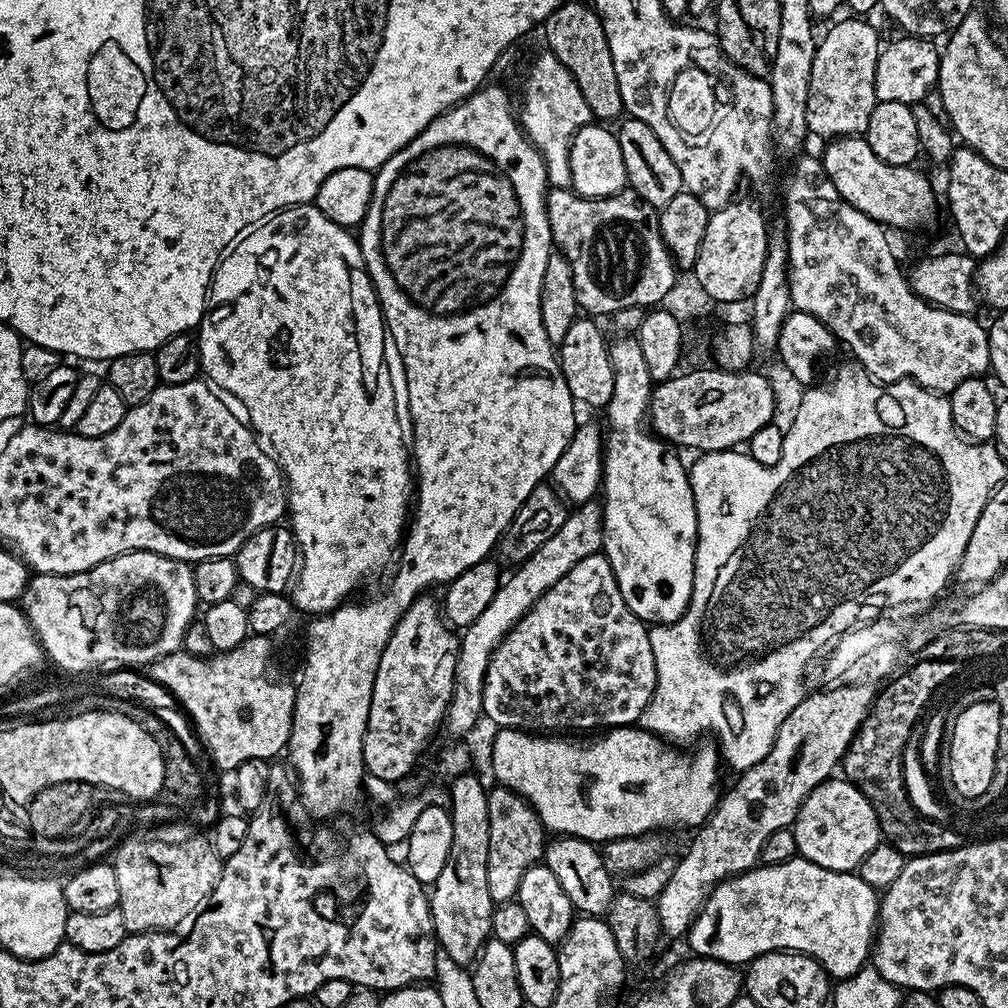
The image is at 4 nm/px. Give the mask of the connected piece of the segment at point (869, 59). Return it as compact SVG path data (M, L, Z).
M848 18L852 20L840 20L837 19L832 29L823 37L819 37L816 45L816 53L814 54L814 62L810 66L810 90L808 91L808 97L806 98L806 126L809 133L813 137L825 136L825 141L831 142L842 136L864 136L867 133L870 126L870 114L874 114L874 106L878 103L875 96L875 68L878 66L878 60L882 49L882 41L880 42L880 36L876 33L876 28L872 24L867 24L867 19L864 18Z

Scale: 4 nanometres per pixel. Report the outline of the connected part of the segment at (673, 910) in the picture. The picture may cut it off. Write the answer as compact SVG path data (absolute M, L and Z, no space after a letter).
M840 682L837 688L828 688L825 692L816 692L813 694L805 695L803 700L798 702L798 706L794 706L794 710L790 710L790 714L786 718L786 722L782 722L782 726L776 735L774 746L770 750L770 754L766 754L766 758L762 758L762 762L758 762L754 766L743 769L739 773L740 776L736 780L736 785L732 789L725 791L720 800L717 801L716 808L708 815L707 820L695 829L692 841L688 844L688 849L684 852L684 857L676 864L676 869L668 876L668 881L664 884L664 889L660 892L660 897L655 897L654 903L658 910L658 918L660 919L660 930L665 937L680 936L683 937L691 928L693 922L696 920L697 914L702 910L702 906L706 902L706 898L711 892L716 889L716 886L724 880L728 880L732 876L737 876L740 872L746 872L749 868L755 868L760 864L760 855L762 854L762 846L766 846L766 838L770 838L770 834L774 834L774 830L782 830L783 828L791 828L796 822L796 815L802 806L802 802L812 793L818 785L823 784L825 780L833 775L832 772L841 767L842 761L848 755L848 747L853 744L856 739L857 732L860 731L862 722L867 718L869 712L872 711L872 701L874 699L874 688L868 684L844 684L848 682Z

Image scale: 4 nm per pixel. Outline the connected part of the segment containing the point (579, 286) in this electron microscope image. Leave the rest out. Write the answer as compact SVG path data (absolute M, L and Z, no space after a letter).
M549 187L546 199L552 242L563 252L574 270L574 290L578 294L581 309L592 318L611 317L616 313L616 304L608 304L608 296L604 296L604 292L592 284L592 276L588 276L588 260L592 257L594 243L592 232L600 230L600 220L608 220L608 216L628 216L628 220L640 220L640 216L644 216L644 220L648 220L648 211L653 208L652 205L631 190L620 192L617 196L603 196L600 200L587 200L567 188Z

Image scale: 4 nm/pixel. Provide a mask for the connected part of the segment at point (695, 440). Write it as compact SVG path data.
M709 366L709 368L696 368L693 372L681 371L679 374L672 376L668 380L661 380L652 389L652 400L648 404L648 420L650 428L660 439L668 441L669 444L677 449L693 448L693 453L703 454L706 452L727 452L729 450L739 449L741 446L747 445L750 438L754 438L754 434L758 434L758 430L762 430L762 426L773 423L776 412L776 392L772 389L772 384L760 372L752 372L753 370L745 370L742 372L728 372L724 368Z

